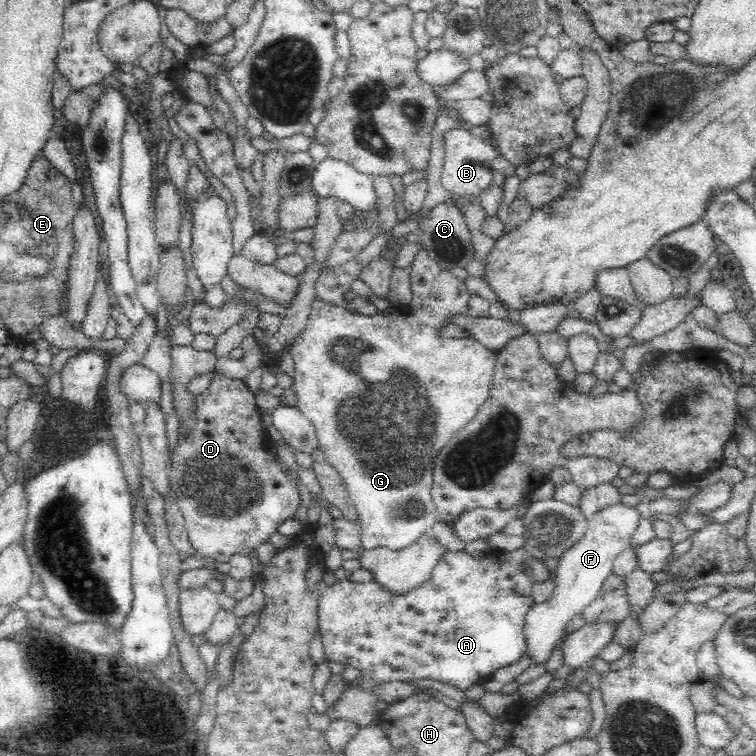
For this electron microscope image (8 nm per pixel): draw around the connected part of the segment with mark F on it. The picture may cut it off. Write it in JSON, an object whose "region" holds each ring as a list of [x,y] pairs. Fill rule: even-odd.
{"region":[[[622,503],[605,506],[587,519],[588,526],[583,537],[559,558],[553,577],[552,596],[542,603],[534,603],[525,614],[524,656],[530,659],[530,664],[546,663],[556,647],[560,646],[558,642],[565,638],[568,623],[598,596],[604,581],[612,574],[614,559],[622,551],[633,548],[631,540],[640,519],[636,507]]]}

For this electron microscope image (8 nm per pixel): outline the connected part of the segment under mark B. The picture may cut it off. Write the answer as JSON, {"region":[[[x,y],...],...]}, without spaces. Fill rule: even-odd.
{"region":[[[458,126],[445,132],[444,145],[445,156],[441,183],[451,195],[478,197],[486,187],[493,184],[495,169],[492,164],[497,159],[498,153],[492,145],[472,135],[469,127]]]}

